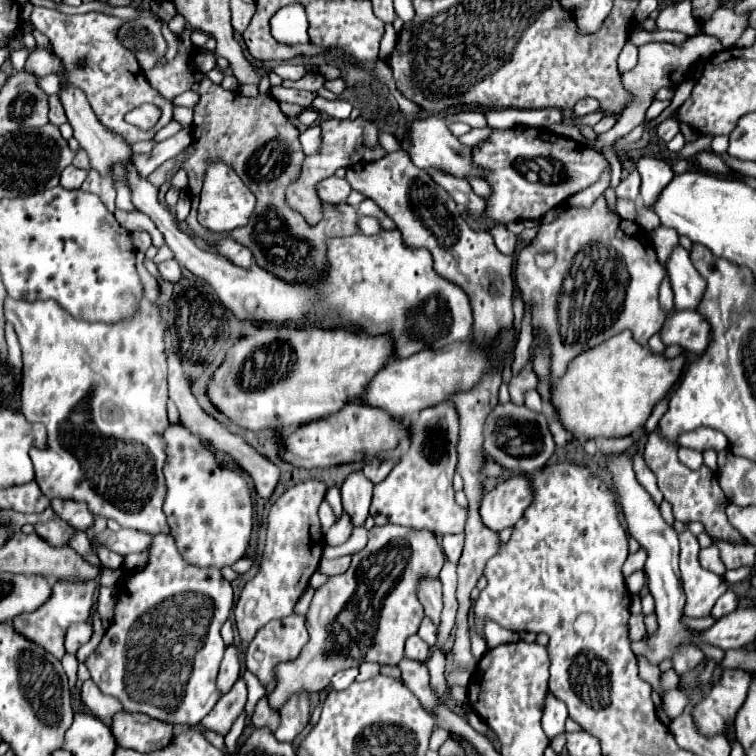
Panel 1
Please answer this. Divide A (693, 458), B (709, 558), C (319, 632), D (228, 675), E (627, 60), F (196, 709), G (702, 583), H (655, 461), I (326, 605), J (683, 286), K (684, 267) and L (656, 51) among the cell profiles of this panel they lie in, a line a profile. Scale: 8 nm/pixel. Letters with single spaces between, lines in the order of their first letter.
A
B
C I
D
E
F
G
H
J K
L

